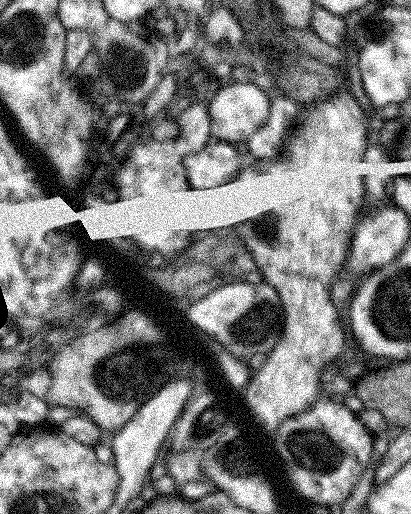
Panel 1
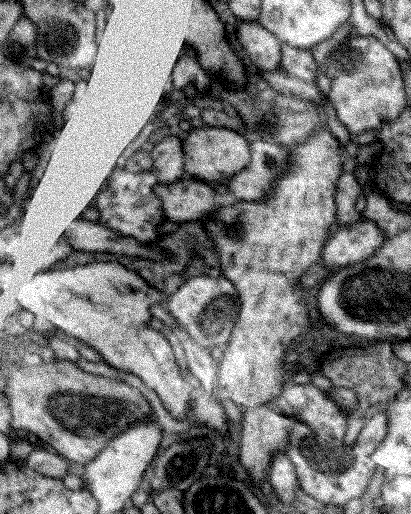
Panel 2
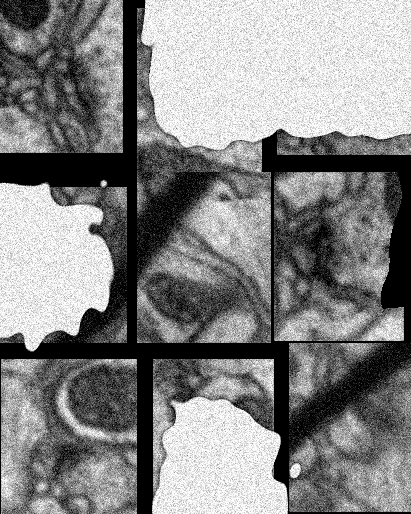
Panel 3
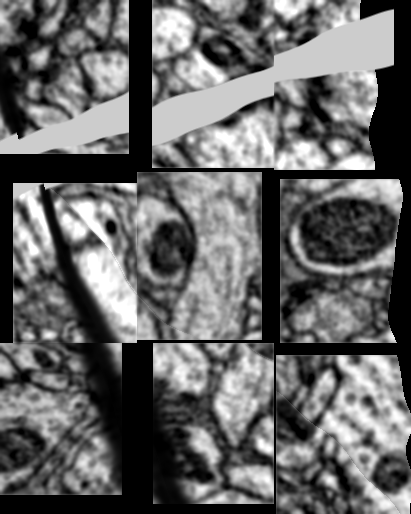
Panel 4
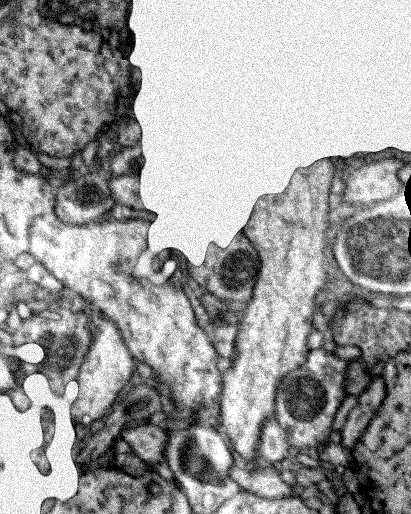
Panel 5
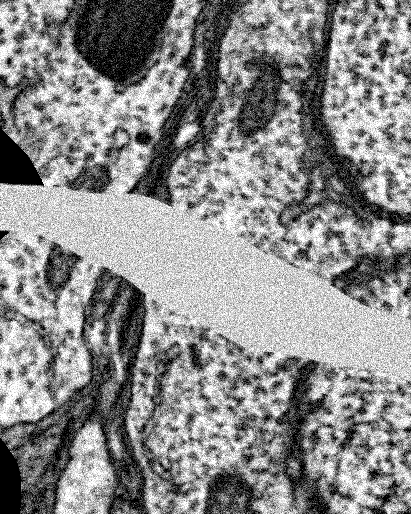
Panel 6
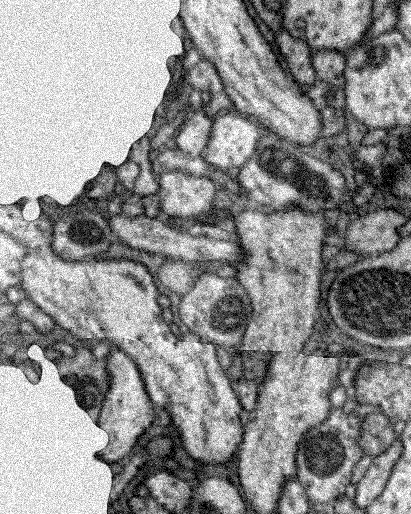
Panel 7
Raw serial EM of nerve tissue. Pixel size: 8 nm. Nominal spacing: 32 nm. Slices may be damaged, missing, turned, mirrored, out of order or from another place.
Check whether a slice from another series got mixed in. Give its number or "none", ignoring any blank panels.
6

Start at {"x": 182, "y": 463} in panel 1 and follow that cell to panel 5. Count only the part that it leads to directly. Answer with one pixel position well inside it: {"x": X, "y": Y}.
{"x": 146, "y": 441}

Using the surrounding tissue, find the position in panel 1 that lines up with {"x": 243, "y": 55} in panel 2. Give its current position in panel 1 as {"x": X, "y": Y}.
{"x": 279, "y": 12}

